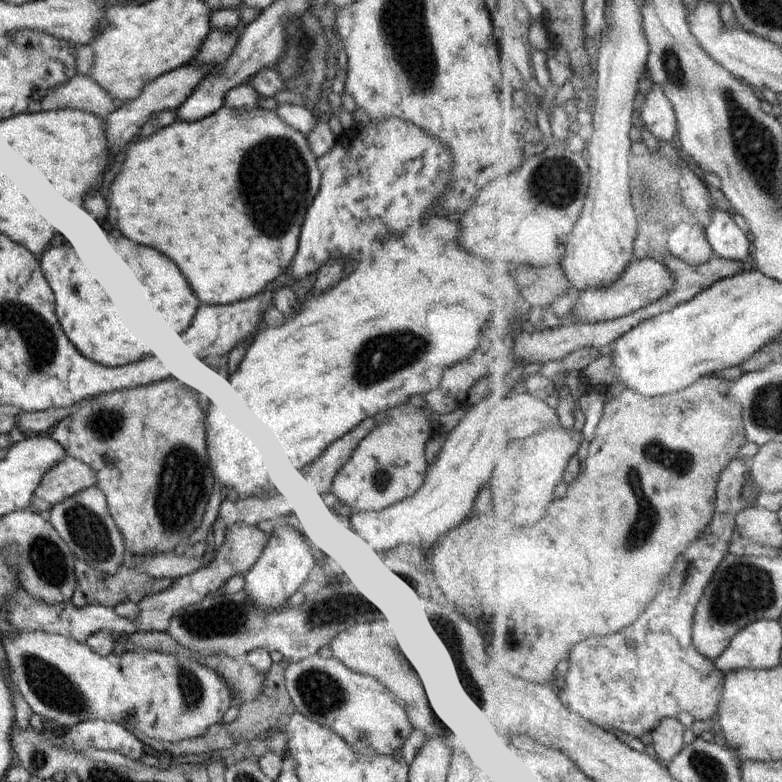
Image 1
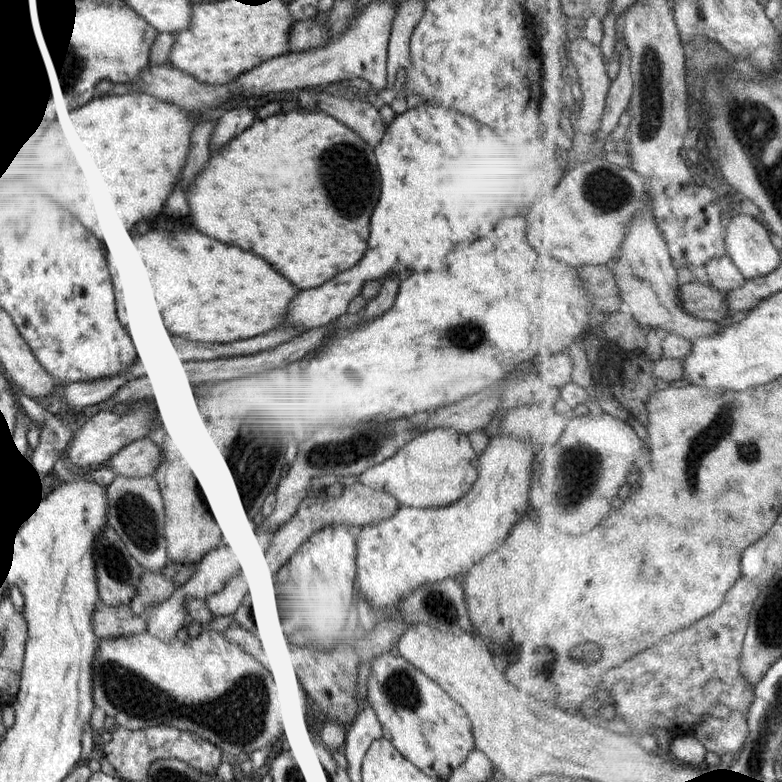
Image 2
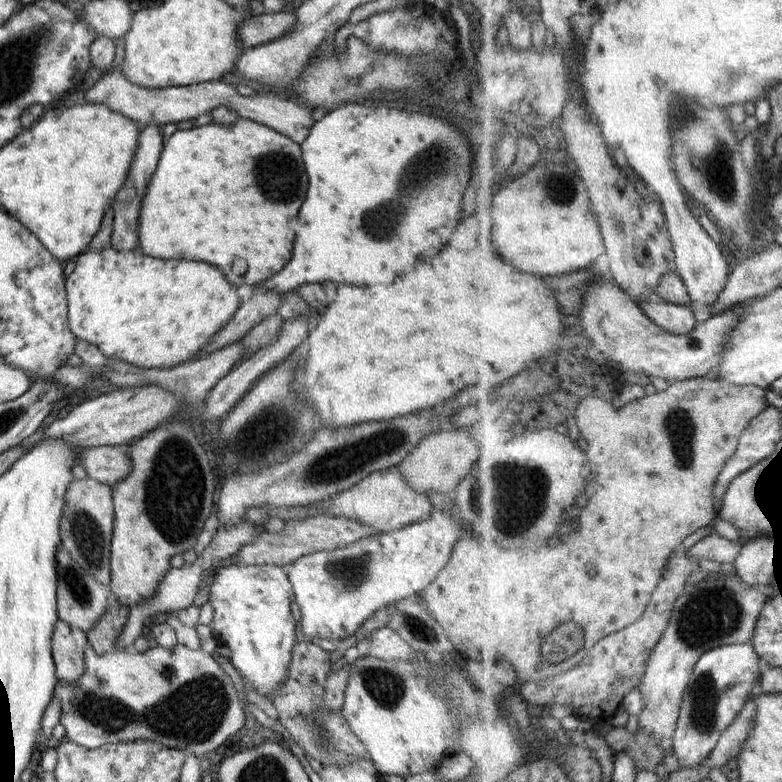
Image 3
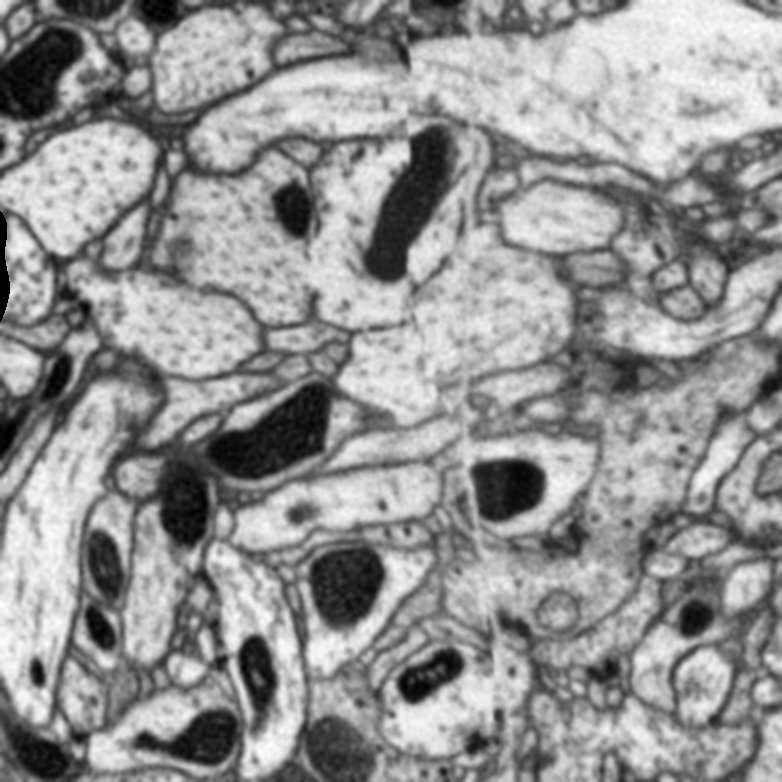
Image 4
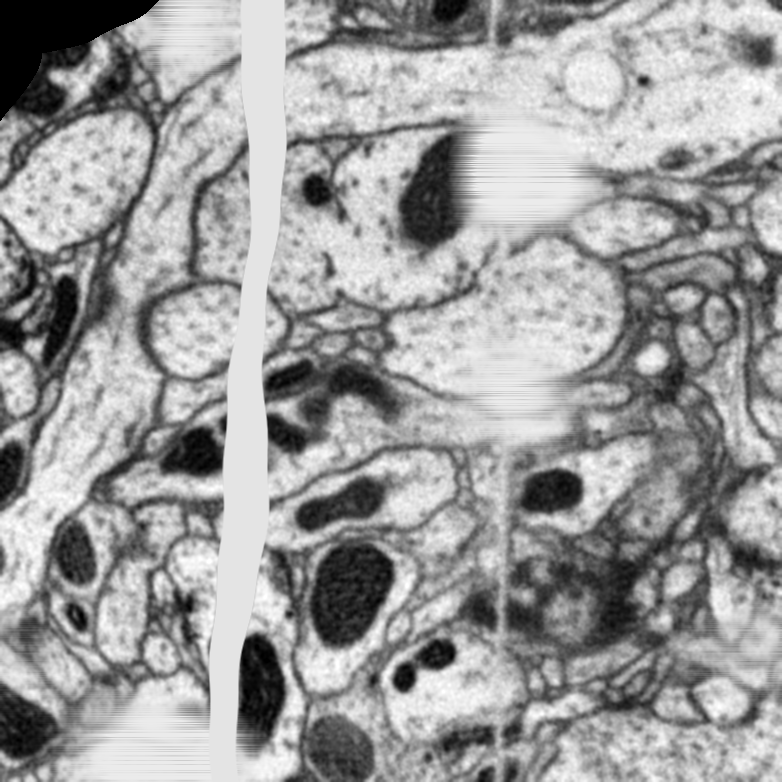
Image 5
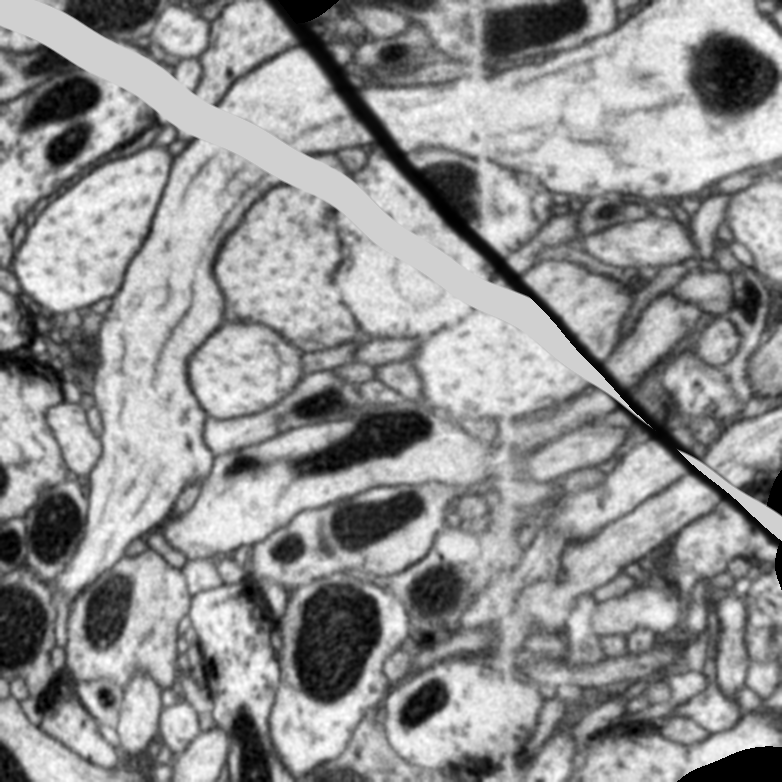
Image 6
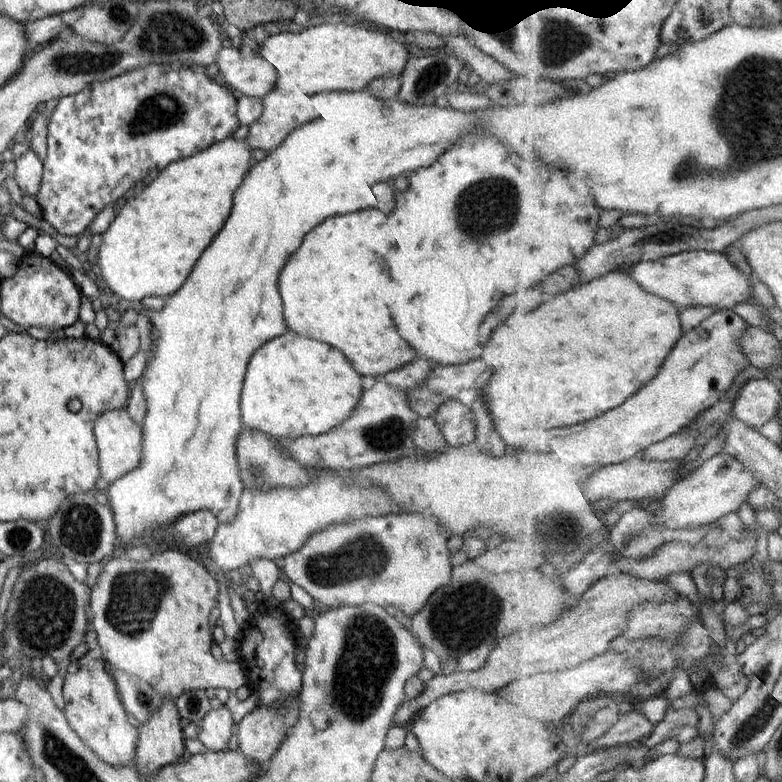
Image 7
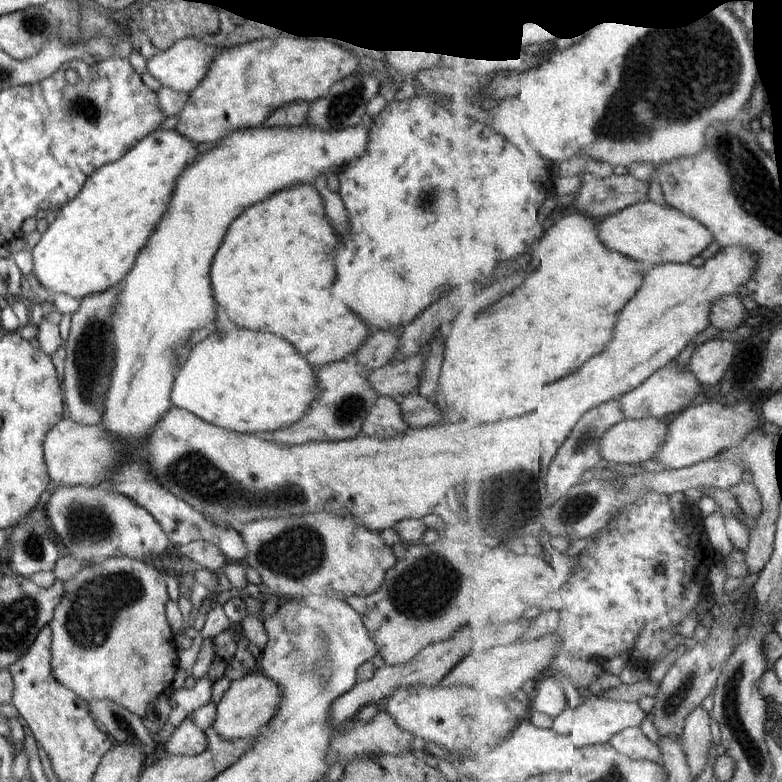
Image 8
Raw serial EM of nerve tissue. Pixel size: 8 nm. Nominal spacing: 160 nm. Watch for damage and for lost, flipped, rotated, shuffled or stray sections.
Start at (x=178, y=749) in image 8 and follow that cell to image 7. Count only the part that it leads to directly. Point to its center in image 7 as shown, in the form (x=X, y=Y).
(x=216, y=728)

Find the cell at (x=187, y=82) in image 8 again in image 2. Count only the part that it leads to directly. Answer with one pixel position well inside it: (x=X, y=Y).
(x=162, y=6)

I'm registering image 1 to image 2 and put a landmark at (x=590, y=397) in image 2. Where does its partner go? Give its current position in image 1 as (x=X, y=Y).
(x=542, y=396)

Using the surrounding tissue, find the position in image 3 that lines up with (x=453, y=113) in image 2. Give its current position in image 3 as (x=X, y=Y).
(x=384, y=116)

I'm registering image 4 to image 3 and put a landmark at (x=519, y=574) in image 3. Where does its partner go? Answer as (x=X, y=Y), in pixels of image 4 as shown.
(x=512, y=555)

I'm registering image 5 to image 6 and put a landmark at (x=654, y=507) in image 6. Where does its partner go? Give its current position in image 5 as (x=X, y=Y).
(x=659, y=498)

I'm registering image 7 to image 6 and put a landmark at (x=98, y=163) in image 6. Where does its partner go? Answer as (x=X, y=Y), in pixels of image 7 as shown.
(x=165, y=158)

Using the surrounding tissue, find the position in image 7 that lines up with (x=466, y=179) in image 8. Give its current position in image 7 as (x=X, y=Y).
(x=530, y=188)

